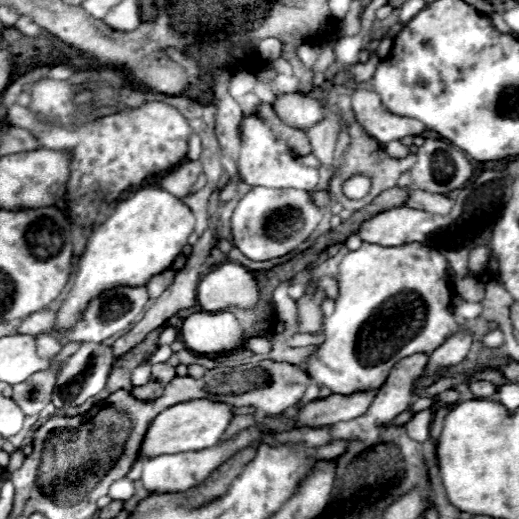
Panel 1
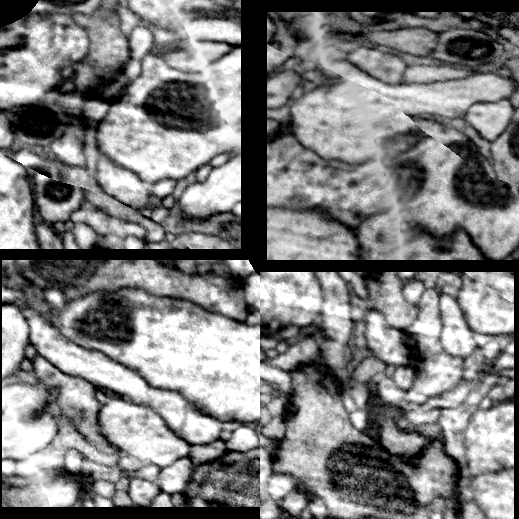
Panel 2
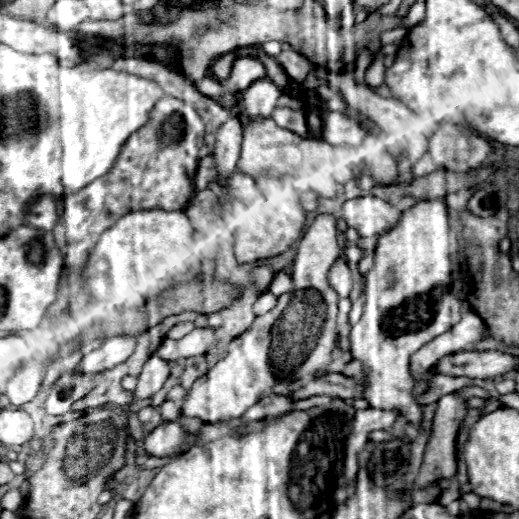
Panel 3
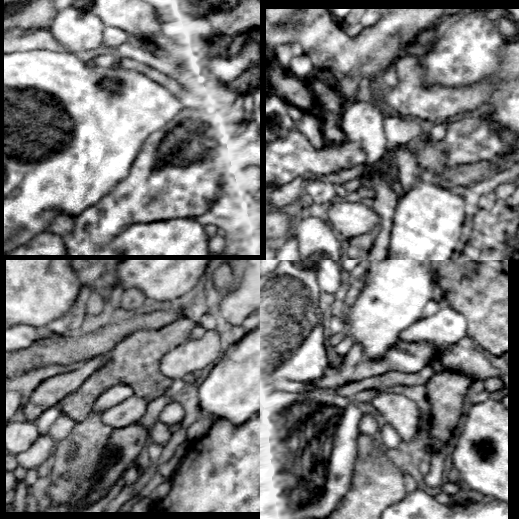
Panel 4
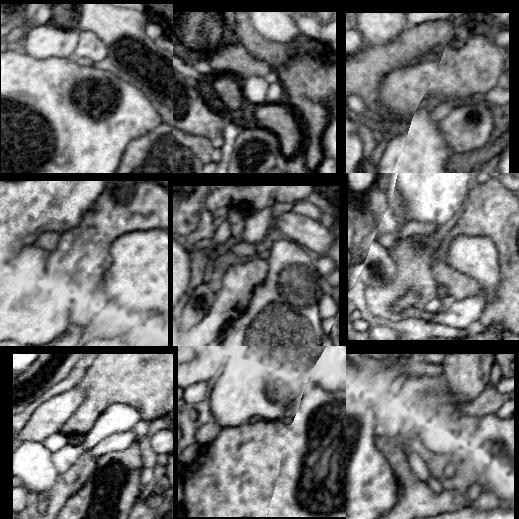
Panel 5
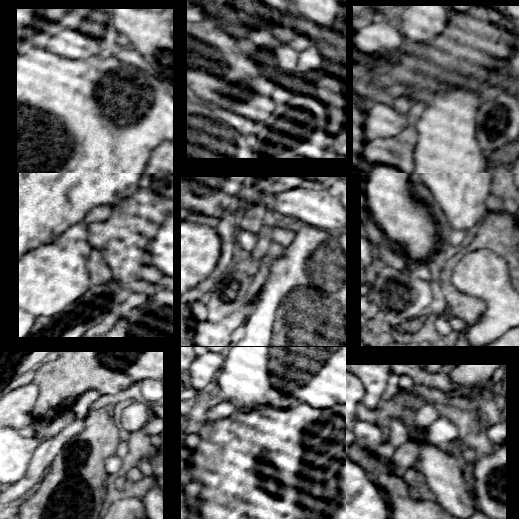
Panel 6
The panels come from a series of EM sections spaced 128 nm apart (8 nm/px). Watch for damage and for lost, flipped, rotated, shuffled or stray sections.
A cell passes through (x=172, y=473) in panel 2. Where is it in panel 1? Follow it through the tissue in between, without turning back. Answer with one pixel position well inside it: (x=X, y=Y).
(x=153, y=390)

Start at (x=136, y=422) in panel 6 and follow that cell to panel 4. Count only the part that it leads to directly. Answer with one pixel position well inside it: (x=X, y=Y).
(x=160, y=435)

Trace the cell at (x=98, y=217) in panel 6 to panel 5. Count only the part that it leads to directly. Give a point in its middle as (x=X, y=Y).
(x=49, y=240)

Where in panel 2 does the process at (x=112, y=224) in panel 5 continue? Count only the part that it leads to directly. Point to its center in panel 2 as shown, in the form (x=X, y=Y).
(x=282, y=172)

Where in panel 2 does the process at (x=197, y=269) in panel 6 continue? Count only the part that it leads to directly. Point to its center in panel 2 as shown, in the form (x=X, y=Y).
(x=338, y=121)

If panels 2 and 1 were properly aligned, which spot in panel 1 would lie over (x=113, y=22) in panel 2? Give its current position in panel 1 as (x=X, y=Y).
(x=509, y=326)

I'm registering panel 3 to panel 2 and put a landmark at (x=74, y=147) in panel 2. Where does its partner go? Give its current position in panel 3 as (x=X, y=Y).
(x=449, y=210)

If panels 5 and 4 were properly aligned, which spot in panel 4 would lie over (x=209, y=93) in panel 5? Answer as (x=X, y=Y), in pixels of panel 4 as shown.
(x=232, y=60)

